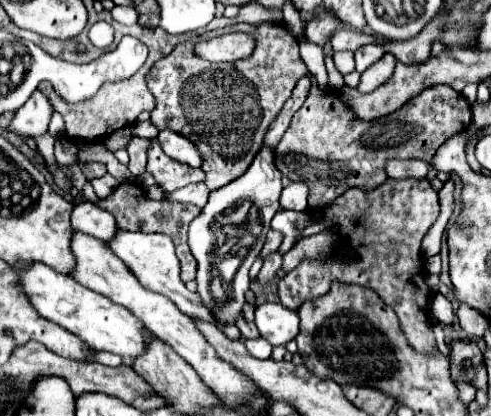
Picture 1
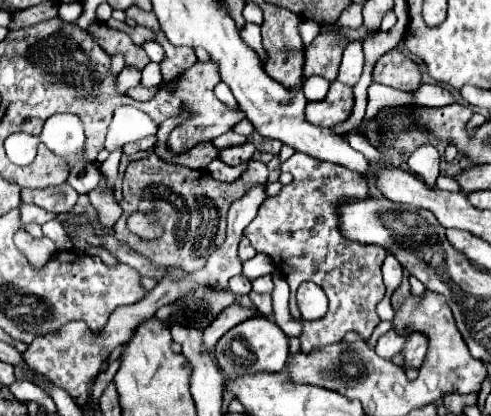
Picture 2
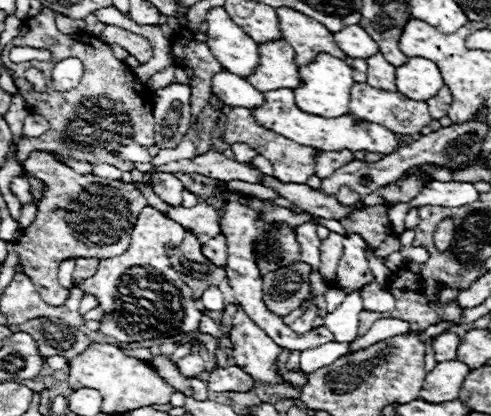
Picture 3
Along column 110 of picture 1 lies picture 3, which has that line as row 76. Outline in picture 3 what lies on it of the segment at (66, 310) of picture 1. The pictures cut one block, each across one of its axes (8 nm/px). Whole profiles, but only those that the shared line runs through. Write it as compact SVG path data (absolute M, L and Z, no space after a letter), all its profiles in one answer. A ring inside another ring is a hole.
M320 54L314 64L302 66L298 72L300 72L302 84L294 90L294 98L296 98L296 106L302 112L316 114L322 118L338 118L348 112L354 78L352 78L352 68L344 60L338 60L330 54Z

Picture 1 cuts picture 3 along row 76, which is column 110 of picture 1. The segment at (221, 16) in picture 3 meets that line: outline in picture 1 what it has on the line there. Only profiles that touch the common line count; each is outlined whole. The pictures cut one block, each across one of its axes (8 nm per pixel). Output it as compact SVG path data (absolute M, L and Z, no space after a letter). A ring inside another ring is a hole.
M120 230L112 238L110 248L116 252L116 256L120 256L120 260L124 260L124 264L128 264L128 268L132 268L132 274L136 274L140 284L144 284L146 288L150 288L158 294L168 296L186 316L192 316L196 320L204 320L210 324L218 324L212 310L208 310L204 306L202 298L196 292L190 292L184 286L184 282L180 280L180 262L174 254L174 244L166 234L144 234L144 232Z

